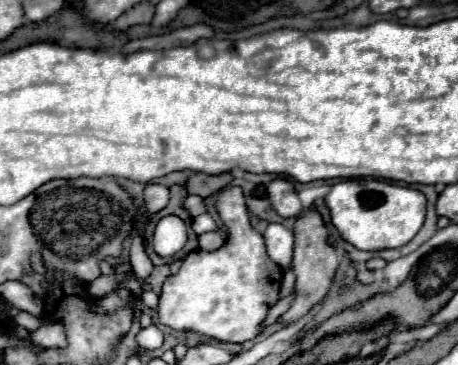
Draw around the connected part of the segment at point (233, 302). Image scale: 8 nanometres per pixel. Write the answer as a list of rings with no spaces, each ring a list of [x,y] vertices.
[[[228,185],[214,201],[220,219],[226,223],[230,239],[218,251],[192,251],[180,271],[170,275],[160,295],[160,321],[178,331],[196,331],[206,337],[230,343],[244,343],[260,333],[260,323],[278,301],[282,269],[266,255],[264,237],[250,225],[242,187]]]

